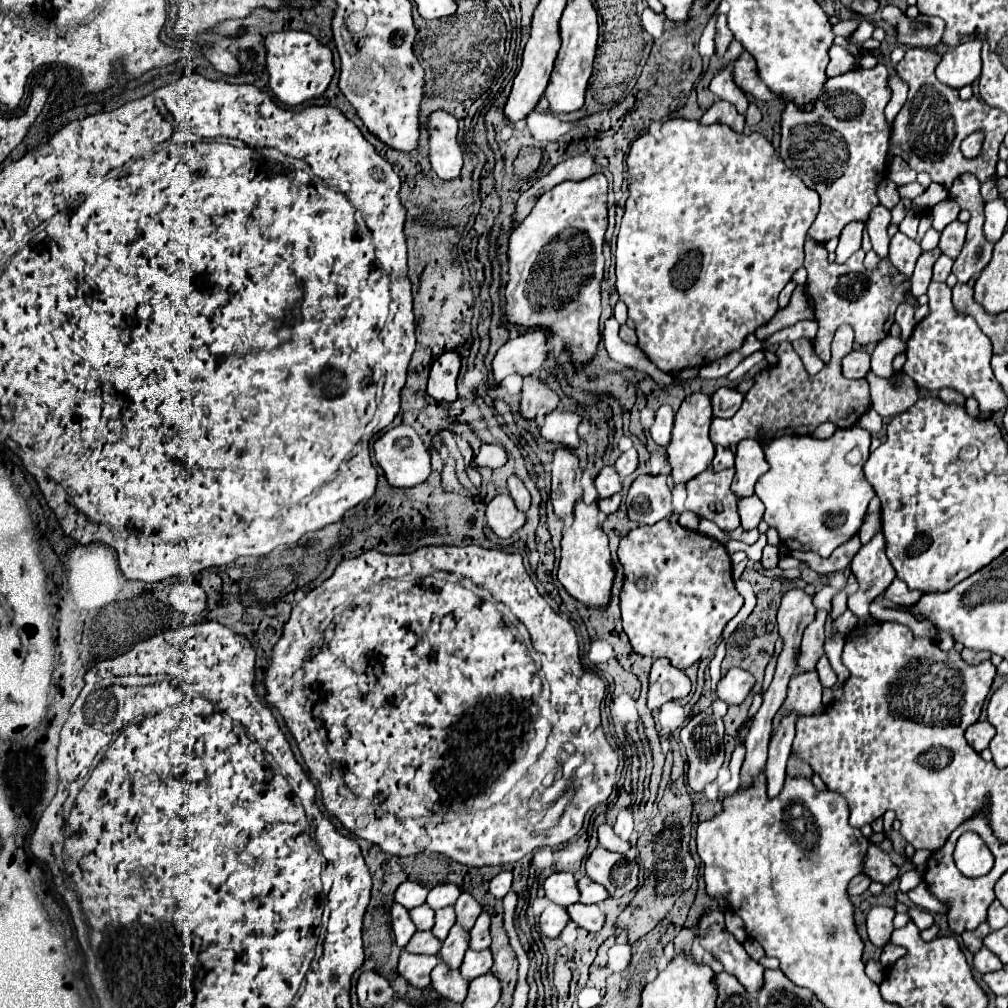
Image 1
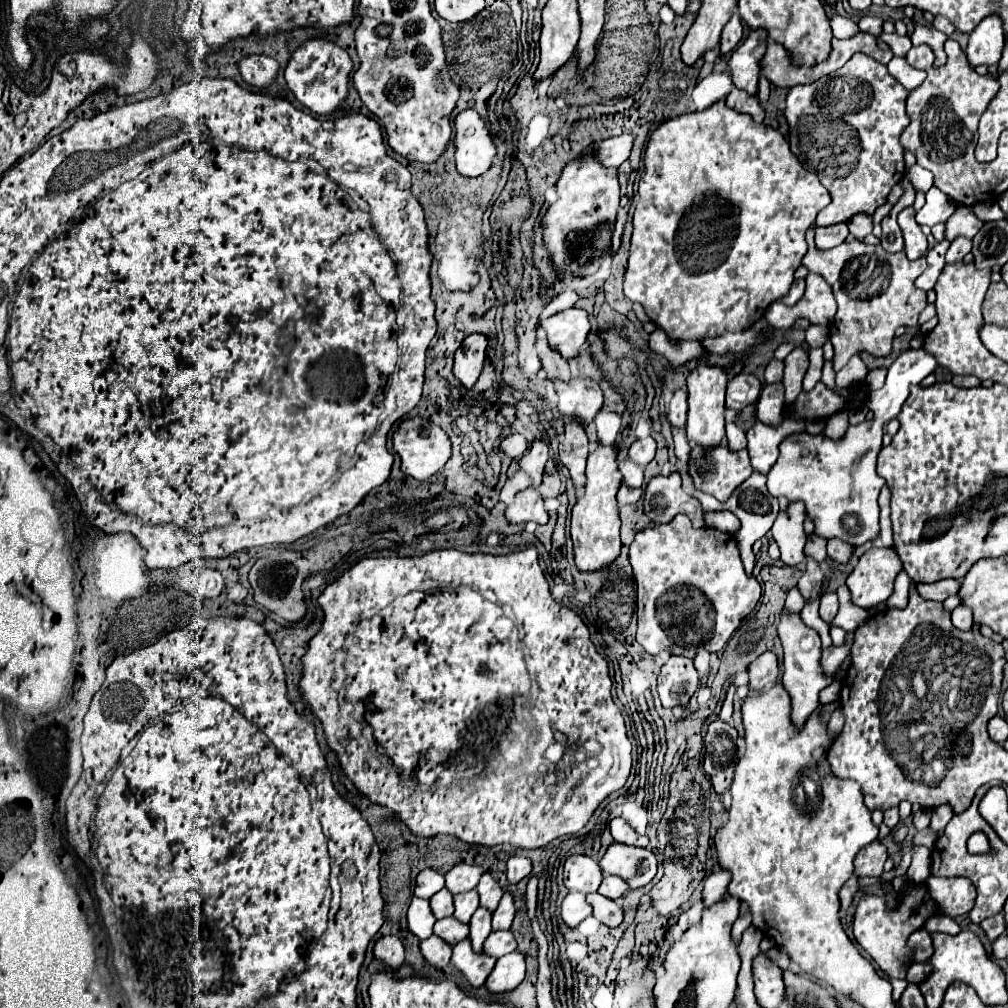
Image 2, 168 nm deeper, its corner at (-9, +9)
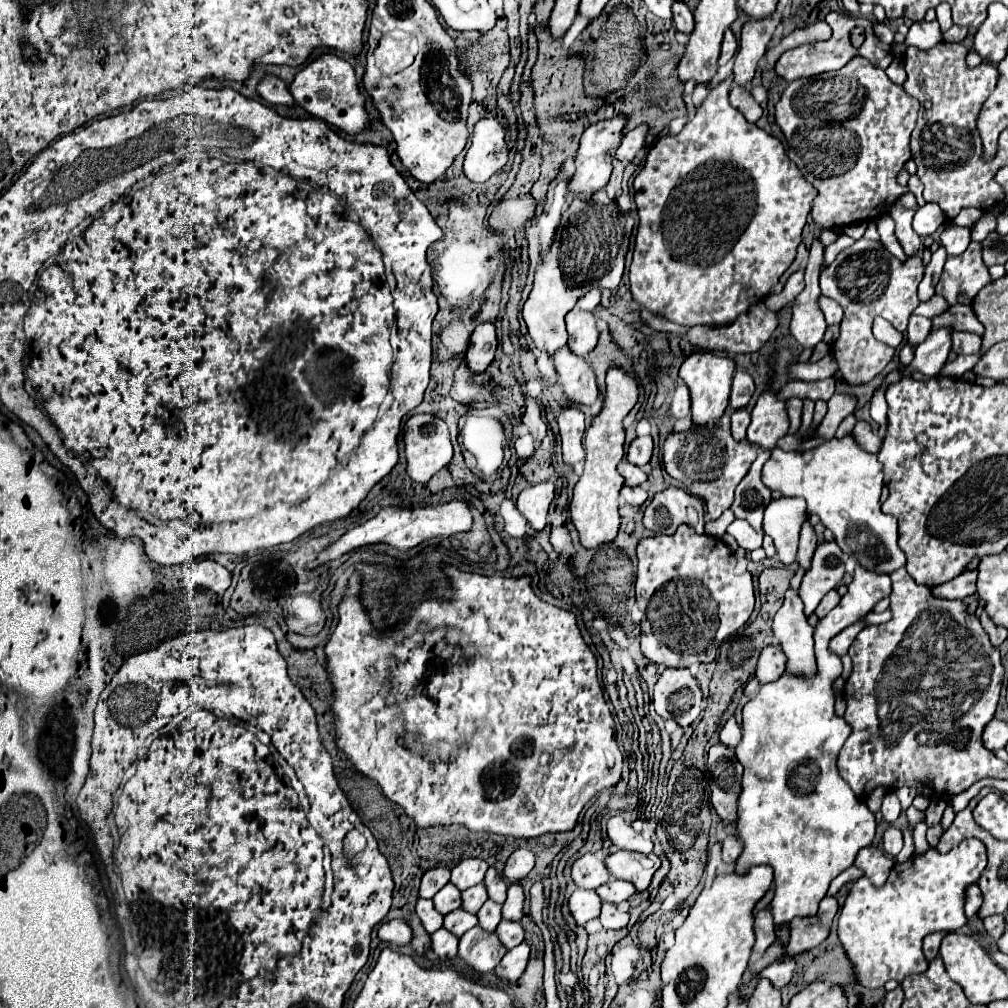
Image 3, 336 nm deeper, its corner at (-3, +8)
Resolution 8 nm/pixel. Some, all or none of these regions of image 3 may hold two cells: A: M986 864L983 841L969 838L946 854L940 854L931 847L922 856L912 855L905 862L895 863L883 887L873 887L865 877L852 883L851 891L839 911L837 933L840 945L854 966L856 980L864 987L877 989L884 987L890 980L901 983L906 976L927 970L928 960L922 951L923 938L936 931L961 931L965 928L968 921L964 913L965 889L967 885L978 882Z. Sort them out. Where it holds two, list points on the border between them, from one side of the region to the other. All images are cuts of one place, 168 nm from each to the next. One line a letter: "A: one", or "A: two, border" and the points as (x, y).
A: one

